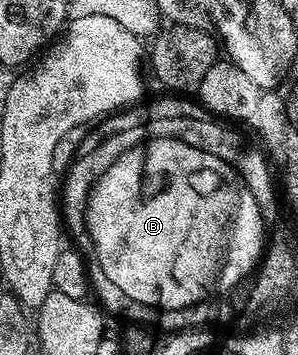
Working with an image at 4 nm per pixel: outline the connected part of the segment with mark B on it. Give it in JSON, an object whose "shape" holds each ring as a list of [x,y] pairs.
{"shape":[[[165,138],[151,139],[146,147],[147,152],[143,152],[142,146],[128,149],[121,157],[117,157],[117,161],[113,161],[113,165],[109,165],[109,169],[102,171],[96,178],[95,184],[91,186],[86,220],[90,246],[92,248],[95,246],[94,262],[99,263],[101,269],[105,269],[105,277],[109,277],[109,281],[113,281],[113,285],[117,285],[117,289],[121,289],[121,293],[125,293],[125,297],[129,297],[141,305],[158,307],[160,311],[185,309],[198,303],[206,303],[212,298],[211,290],[233,290],[247,274],[250,276],[256,270],[257,264],[265,254],[265,233],[263,237],[265,222],[259,212],[257,201],[253,199],[253,194],[250,193],[245,181],[239,177],[234,168],[211,153],[202,152],[193,145],[185,145],[185,141]]]}

